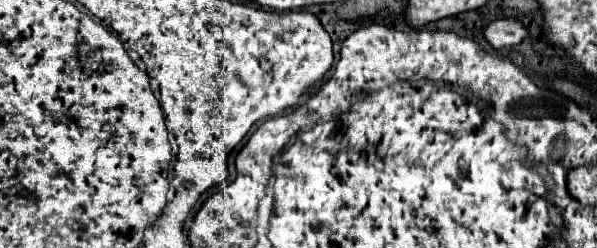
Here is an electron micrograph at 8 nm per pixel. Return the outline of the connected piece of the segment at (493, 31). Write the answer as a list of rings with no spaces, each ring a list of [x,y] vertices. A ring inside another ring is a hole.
[[[504,18],[504,20],[494,20],[486,26],[484,30],[486,40],[492,44],[492,48],[506,48],[506,46],[516,46],[528,36],[528,28],[514,18]]]

